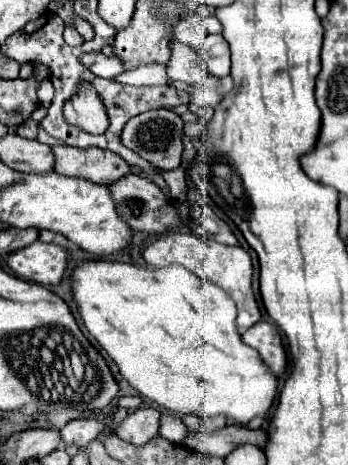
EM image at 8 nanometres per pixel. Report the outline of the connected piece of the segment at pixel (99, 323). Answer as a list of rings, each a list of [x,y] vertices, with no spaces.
[[[84,260],[84,262],[78,262],[78,266],[72,270],[70,286],[72,286],[72,294],[78,304],[78,312],[82,316],[84,326],[98,340],[98,344],[110,354],[110,358],[118,364],[120,374],[142,396],[158,402],[160,406],[164,406],[176,414],[194,412],[200,418],[212,418],[216,414],[224,414],[238,424],[248,424],[254,416],[264,416],[266,410],[272,406],[274,396],[276,396],[276,376],[272,376],[270,370],[266,370],[266,364],[260,360],[258,352],[242,342],[242,338],[236,330],[236,322],[234,322],[236,304],[232,302],[232,298],[228,298],[228,294],[224,290],[220,290],[212,282],[196,278],[196,274],[192,274],[190,270],[184,270],[184,266],[176,266],[176,264],[164,266],[164,268],[152,268],[152,266],[136,266],[136,264],[126,264],[126,262],[110,262],[110,260]]]

